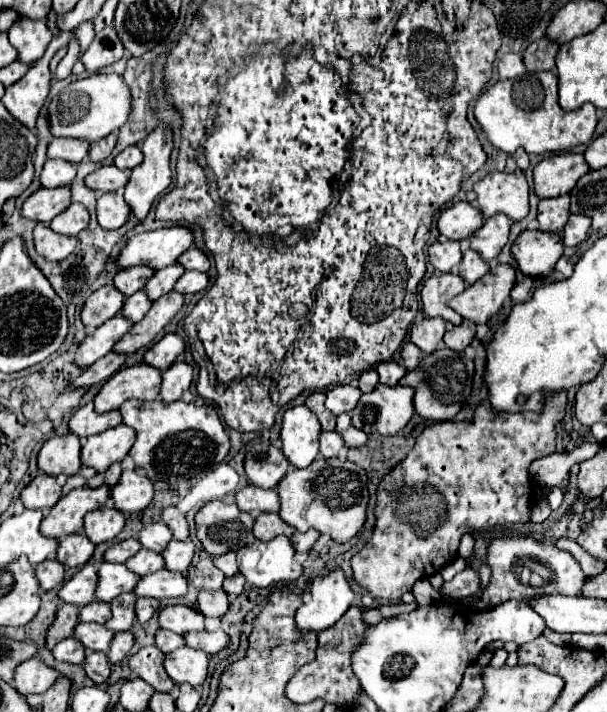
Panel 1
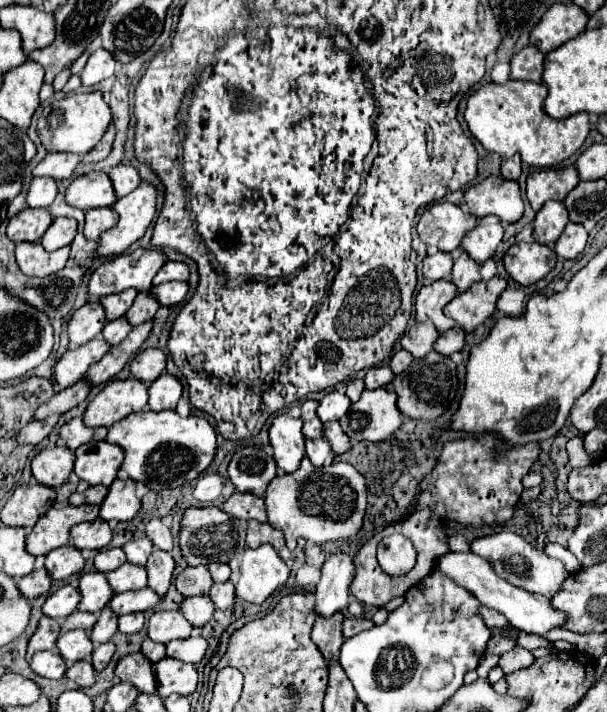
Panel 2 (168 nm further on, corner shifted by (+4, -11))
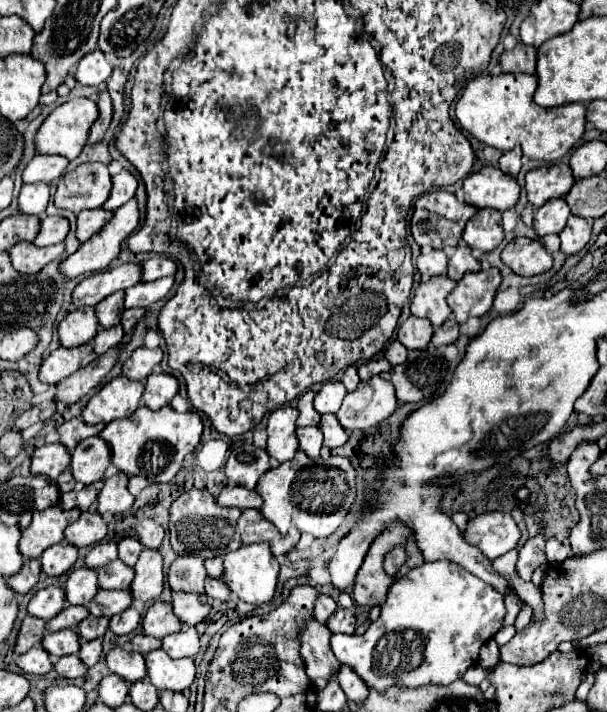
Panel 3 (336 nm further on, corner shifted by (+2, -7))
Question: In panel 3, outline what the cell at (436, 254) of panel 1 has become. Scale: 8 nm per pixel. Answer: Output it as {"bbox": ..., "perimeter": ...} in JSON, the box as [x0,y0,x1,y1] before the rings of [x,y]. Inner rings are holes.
{"bbox":[416,250,448,278],"perimeter":[[[430,250],[426,254],[420,254],[416,260],[418,272],[428,278],[428,276],[438,276],[438,274],[446,274],[448,268],[448,256],[442,250]]]}

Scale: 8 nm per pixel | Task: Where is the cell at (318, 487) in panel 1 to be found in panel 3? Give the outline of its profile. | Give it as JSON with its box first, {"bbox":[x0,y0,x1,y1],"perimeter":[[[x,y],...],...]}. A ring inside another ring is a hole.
{"bbox":[256,450,356,538],"perimeter":[[[302,450],[278,468],[270,468],[256,484],[262,498],[262,516],[270,520],[284,536],[290,528],[310,532],[314,538],[326,538],[342,524],[356,498],[356,470],[348,458],[330,456],[310,460]]]}

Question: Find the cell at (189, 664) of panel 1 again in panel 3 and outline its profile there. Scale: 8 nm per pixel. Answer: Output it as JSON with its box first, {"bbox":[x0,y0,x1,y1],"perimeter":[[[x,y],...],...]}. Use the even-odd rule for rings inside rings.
{"bbox":[146,650,196,692],"perimeter":[[[152,650],[146,656],[148,680],[162,690],[184,692],[196,678],[196,666],[192,658],[170,658],[164,650]]]}

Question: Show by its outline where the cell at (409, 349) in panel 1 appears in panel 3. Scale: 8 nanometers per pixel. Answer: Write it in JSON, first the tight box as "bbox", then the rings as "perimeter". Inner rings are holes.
{"bbox":[384,340,408,366],"perimeter":[[[394,340],[394,342],[390,342],[390,346],[386,348],[384,356],[386,356],[386,360],[388,360],[392,366],[396,366],[396,364],[402,364],[402,362],[406,360],[408,350],[406,350],[398,340]]]}

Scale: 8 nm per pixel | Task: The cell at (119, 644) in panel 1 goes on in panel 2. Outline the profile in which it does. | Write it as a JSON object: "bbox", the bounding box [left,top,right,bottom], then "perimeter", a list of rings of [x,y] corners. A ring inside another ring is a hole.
{"bbox":[92,642,116,672],"perimeter":[[[114,642],[100,644],[100,646],[94,650],[94,654],[92,654],[92,664],[94,664],[94,670],[96,670],[96,672],[102,672],[102,670],[110,664],[110,660],[112,660],[114,652],[116,652],[116,644],[114,644]]]}

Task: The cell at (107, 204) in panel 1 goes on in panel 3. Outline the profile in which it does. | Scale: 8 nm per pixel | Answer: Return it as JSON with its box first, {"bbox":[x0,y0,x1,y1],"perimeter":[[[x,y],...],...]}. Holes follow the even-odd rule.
{"bbox":[76,208,112,242],"perimeter":[[[96,208],[96,210],[84,210],[78,214],[78,224],[76,224],[76,238],[80,242],[86,242],[92,234],[96,234],[108,220],[112,218],[112,212]]]}

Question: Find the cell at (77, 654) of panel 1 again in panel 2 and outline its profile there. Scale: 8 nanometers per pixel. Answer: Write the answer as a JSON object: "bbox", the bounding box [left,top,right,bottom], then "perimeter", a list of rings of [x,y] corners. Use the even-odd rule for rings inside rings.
{"bbox":[30,652,66,678],"perimeter":[[[38,652],[34,654],[30,668],[44,676],[44,678],[64,678],[66,674],[66,662],[62,660],[62,656],[58,652]]]}

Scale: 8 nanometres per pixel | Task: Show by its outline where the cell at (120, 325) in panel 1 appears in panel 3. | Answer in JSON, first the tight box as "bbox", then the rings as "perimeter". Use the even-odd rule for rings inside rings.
{"bbox":[38,342,96,384],"perimeter":[[[92,342],[76,348],[58,348],[54,350],[40,366],[38,380],[46,384],[58,384],[60,380],[74,374],[78,368],[88,366],[96,354],[92,352]]]}

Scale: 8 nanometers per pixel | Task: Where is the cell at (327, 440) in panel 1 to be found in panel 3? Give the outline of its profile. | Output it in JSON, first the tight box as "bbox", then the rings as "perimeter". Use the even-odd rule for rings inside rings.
{"bbox":[296,426,324,458],"perimeter":[[[316,426],[296,428],[296,436],[298,436],[298,442],[300,442],[300,450],[304,450],[308,458],[320,456],[320,448],[322,448],[322,438],[324,436]]]}

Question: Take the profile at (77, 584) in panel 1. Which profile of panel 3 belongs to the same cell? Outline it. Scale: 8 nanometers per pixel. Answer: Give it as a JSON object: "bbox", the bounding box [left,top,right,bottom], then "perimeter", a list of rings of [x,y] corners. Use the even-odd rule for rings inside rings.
{"bbox":[28,586,64,620],"perimeter":[[[48,586],[38,590],[32,600],[28,602],[28,614],[42,618],[42,620],[50,620],[56,614],[60,614],[60,610],[64,608],[64,590],[58,586]]]}

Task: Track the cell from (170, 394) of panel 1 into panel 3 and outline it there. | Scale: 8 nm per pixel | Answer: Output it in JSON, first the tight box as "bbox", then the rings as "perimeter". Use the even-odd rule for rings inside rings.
{"bbox":[144,374,178,410],"perimeter":[[[150,374],[144,386],[144,404],[150,410],[168,406],[170,400],[178,394],[178,380],[172,374]]]}

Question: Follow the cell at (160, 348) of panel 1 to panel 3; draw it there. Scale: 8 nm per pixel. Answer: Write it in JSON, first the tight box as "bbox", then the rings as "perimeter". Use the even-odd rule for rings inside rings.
{"bbox":[122,346,162,382],"perimeter":[[[140,346],[132,352],[132,356],[122,364],[122,374],[128,376],[130,380],[138,380],[144,382],[146,376],[152,372],[154,366],[158,366],[162,362],[162,350],[154,348],[148,350],[146,346]]]}

